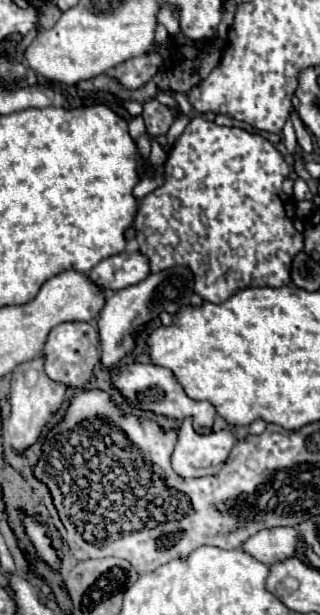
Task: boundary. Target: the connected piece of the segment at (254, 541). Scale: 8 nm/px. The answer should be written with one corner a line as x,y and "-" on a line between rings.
274,527
262,529
256,535
248,537
242,549
258,559
264,565
272,565
276,561
284,561
294,555
298,541
298,531
292,527

